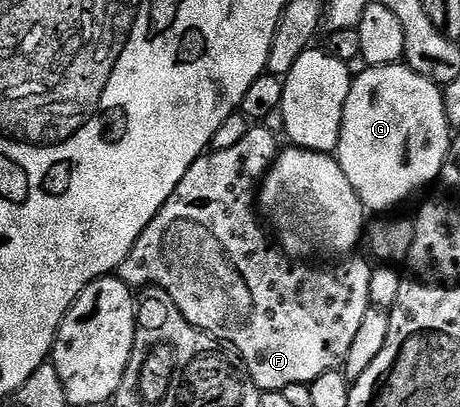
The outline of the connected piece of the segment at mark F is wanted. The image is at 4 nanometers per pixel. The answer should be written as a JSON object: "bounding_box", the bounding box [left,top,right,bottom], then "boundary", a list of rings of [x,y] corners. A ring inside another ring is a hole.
{"bounding_box":[116,124,372,391],"boundary":[[[266,124],[251,125],[247,129],[244,140],[232,144],[232,148],[211,149],[209,152],[203,153],[202,157],[197,158],[192,164],[192,168],[188,168],[188,172],[184,172],[180,184],[176,184],[176,188],[172,192],[172,196],[168,196],[168,200],[162,205],[160,212],[156,212],[156,216],[148,224],[148,228],[144,228],[144,232],[138,237],[132,248],[132,252],[116,271],[117,277],[121,278],[131,288],[158,286],[164,292],[168,292],[171,302],[176,304],[178,311],[197,330],[201,330],[204,334],[210,334],[219,342],[233,347],[236,353],[242,357],[243,362],[246,363],[246,370],[250,373],[250,379],[256,383],[261,391],[281,391],[288,388],[288,384],[309,384],[320,376],[324,376],[324,372],[339,369],[346,361],[348,348],[352,348],[352,340],[356,340],[356,332],[364,321],[364,316],[372,308],[370,293],[368,292],[368,284],[372,282],[371,263],[366,263],[362,258],[354,258],[358,256],[346,256],[339,261],[342,262],[339,266],[296,264],[295,259],[279,249],[272,238],[272,243],[270,243],[269,236],[262,231],[262,226],[258,223],[260,214],[256,209],[256,187],[266,177],[266,171],[269,170],[279,153],[278,138],[266,127]]]}

